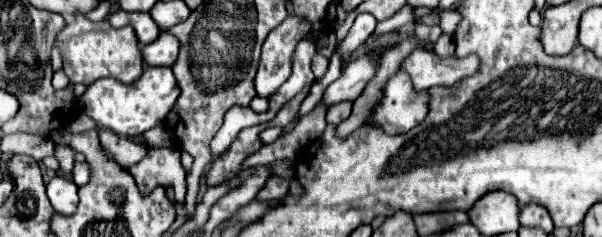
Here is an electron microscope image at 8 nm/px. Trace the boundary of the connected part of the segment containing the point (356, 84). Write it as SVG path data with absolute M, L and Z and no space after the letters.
M363 54L345 64L341 76L325 90L323 102L337 104L341 100L355 100L367 86L367 82L377 74L377 62L373 54Z

